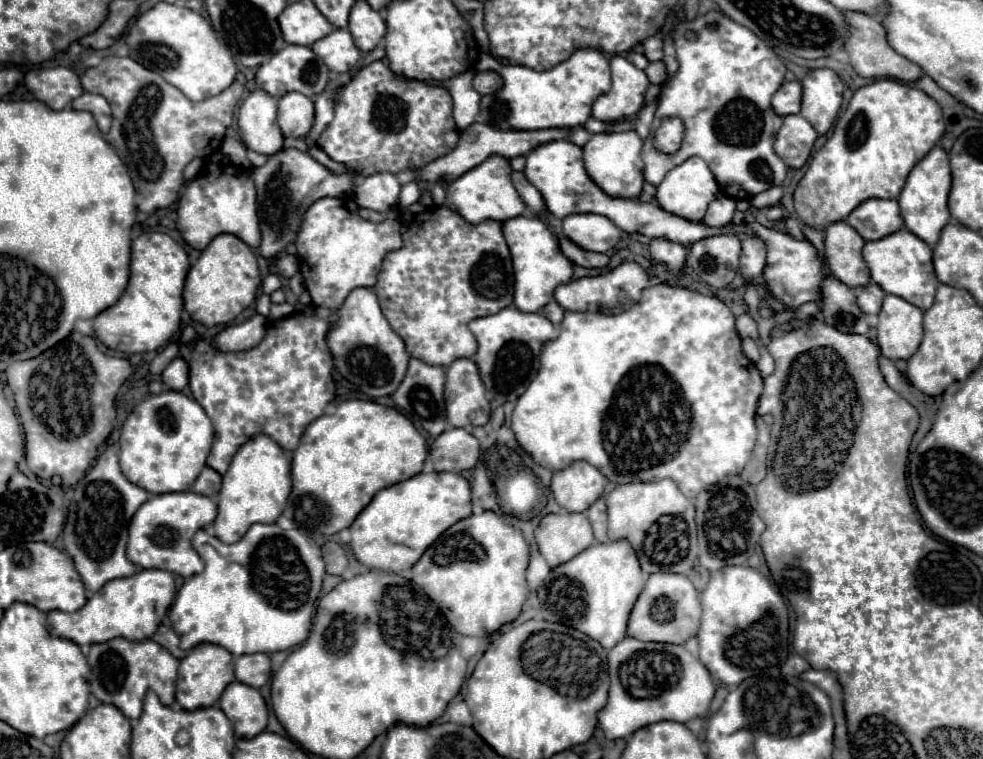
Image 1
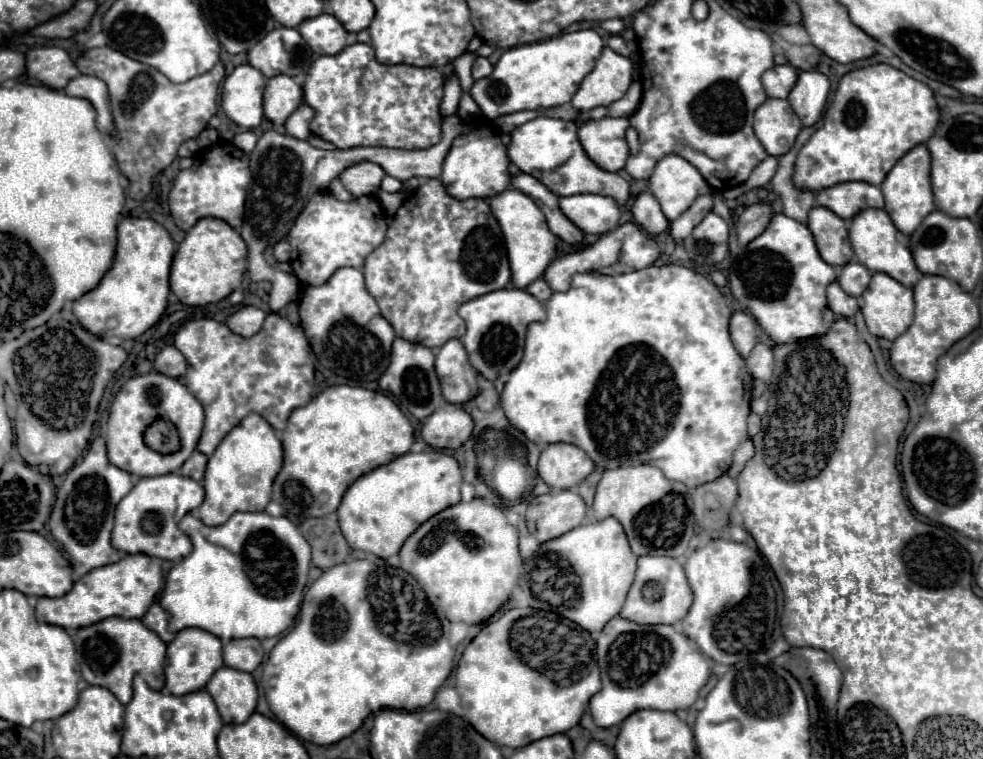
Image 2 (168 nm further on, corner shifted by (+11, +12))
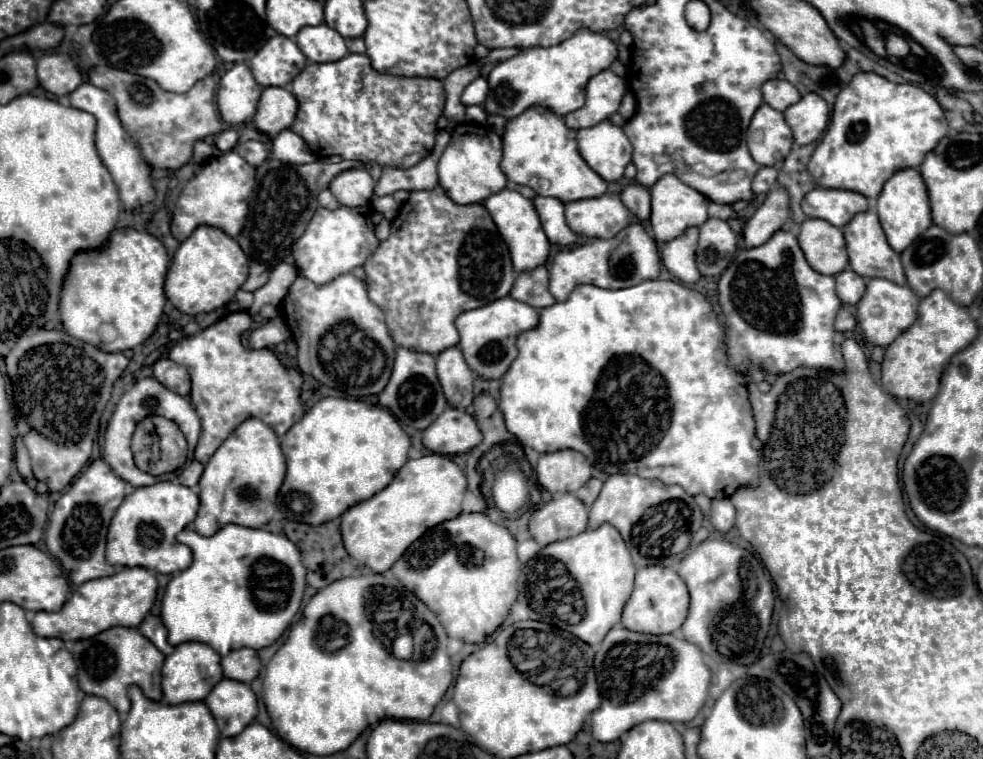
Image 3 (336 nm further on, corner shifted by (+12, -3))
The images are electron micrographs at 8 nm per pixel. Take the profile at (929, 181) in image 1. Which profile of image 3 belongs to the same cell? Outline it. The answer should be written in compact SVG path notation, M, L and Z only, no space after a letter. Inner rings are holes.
M903 169L897 171L883 187L877 203L877 215L881 221L881 227L887 235L887 243L893 247L893 251L901 253L905 251L905 247L909 247L909 243L913 243L913 239L917 239L917 235L921 235L921 231L925 231L925 227L931 225L931 211L929 211L929 197L925 191L925 183L921 179L921 173L917 169Z

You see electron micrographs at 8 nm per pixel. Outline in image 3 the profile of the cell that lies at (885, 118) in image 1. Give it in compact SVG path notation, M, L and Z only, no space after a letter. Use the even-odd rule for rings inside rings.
M857 73L851 83L837 95L831 119L833 121L829 123L827 133L811 155L809 173L815 177L819 187L857 191L867 199L877 199L881 187L893 173L919 167L925 155L933 151L933 147L937 147L937 143L947 135L947 119L933 95L911 83L891 83L877 73Z

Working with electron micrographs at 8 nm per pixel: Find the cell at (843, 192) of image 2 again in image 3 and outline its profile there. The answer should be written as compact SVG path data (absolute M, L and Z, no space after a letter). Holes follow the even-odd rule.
M815 187L803 199L803 213L807 217L825 219L835 227L843 227L857 211L867 211L869 201L855 191Z

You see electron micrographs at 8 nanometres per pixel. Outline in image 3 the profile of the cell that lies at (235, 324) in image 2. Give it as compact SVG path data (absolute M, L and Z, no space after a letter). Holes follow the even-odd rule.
M275 317L275 319L267 321L265 325L261 325L259 329L251 331L249 345L251 345L251 349L273 349L275 345L287 341L289 337L291 337L291 331L289 331L287 323L281 317Z

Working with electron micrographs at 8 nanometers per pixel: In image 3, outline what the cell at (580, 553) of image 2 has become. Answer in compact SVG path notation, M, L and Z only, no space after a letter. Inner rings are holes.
M603 523L599 529L587 529L577 537L543 547L539 555L525 565L525 595L529 607L539 615L539 621L569 631L589 645L599 645L607 631L621 621L621 611L633 591L633 577L635 565L625 541L611 523Z

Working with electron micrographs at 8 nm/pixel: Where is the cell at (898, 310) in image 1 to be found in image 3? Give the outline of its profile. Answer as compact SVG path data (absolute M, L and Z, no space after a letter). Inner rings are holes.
M873 277L867 281L865 295L857 303L857 319L865 333L865 339L871 345L887 347L901 331L913 325L913 321L917 319L917 307L919 307L919 297L907 285L897 285L893 281Z

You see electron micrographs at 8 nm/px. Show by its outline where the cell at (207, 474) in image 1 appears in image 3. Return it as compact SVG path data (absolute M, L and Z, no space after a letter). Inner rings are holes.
M191 461L179 475L179 483L185 485L185 487L195 487L201 479L201 471L203 471L203 465L197 463L197 461Z

